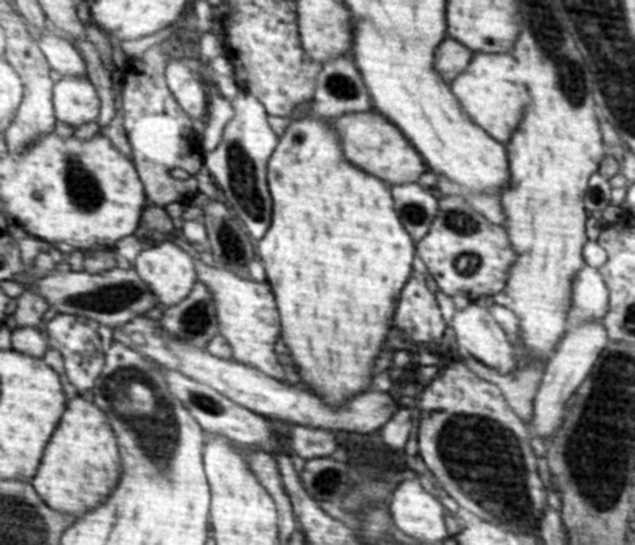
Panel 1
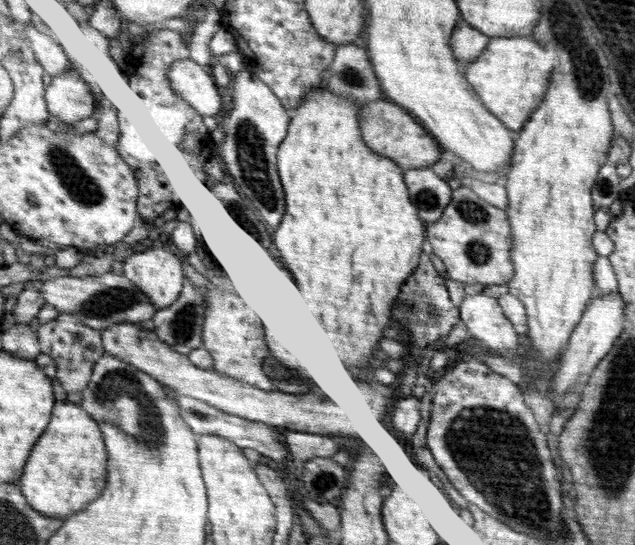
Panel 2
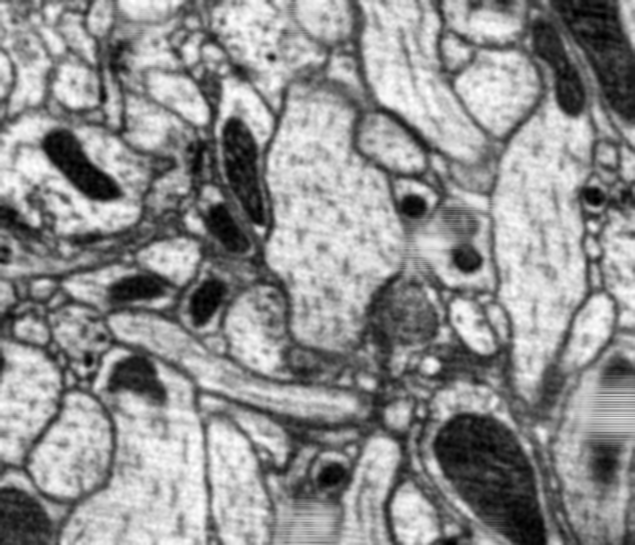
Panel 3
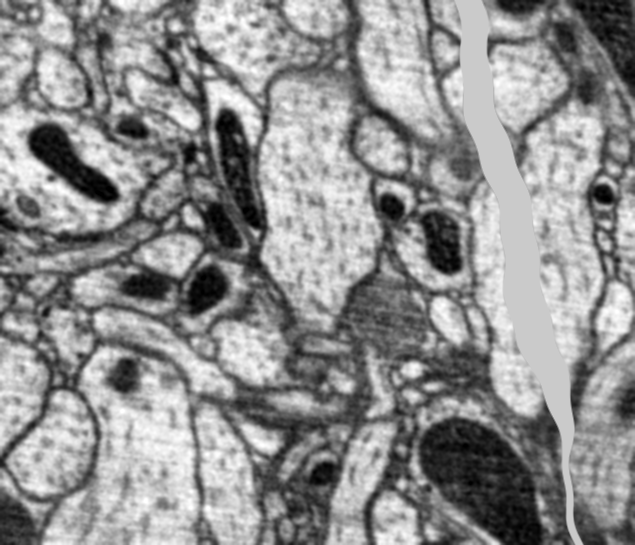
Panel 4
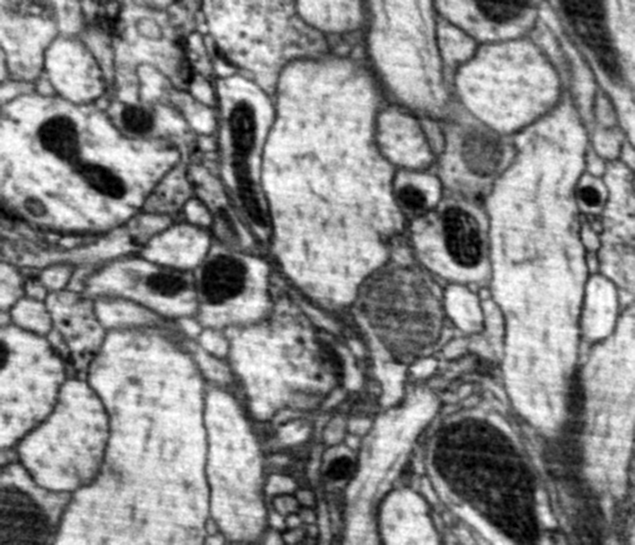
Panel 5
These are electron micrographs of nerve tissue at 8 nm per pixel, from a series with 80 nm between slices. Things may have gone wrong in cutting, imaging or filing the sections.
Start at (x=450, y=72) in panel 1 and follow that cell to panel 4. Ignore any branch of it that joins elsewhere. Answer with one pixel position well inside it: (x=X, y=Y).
(x=447, y=51)

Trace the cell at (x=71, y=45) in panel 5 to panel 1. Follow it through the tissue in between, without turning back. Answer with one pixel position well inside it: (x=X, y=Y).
(x=76, y=101)

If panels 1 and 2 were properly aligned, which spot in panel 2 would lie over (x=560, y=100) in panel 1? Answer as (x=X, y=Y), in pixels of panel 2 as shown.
(x=576, y=87)

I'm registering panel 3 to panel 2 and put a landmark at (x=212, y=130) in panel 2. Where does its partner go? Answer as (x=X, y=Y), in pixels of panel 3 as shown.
(x=202, y=138)

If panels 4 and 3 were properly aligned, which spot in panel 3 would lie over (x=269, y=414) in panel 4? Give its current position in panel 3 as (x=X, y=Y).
(x=280, y=412)

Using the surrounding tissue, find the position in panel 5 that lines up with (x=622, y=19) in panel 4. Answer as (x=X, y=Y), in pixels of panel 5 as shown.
(x=602, y=23)

